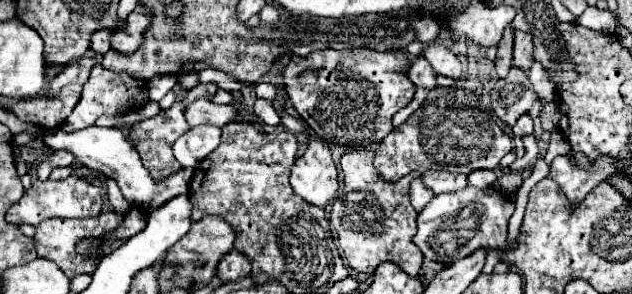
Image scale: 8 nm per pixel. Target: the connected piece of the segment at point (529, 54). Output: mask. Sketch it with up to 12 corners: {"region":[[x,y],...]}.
{"region":[[515,31],[513,67],[533,63],[533,37]]}

